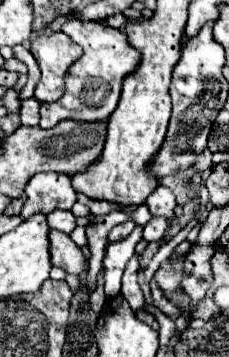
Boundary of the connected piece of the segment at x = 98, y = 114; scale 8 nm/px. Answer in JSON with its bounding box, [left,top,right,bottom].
[41,21,141,127]

